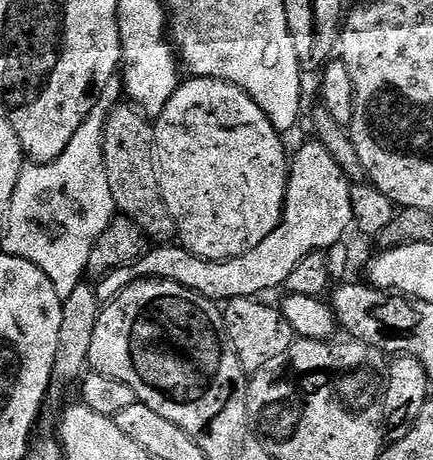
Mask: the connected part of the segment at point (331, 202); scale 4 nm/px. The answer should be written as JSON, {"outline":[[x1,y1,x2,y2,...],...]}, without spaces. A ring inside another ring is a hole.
{"outline":[[308,139,296,153,294,150,289,161,283,218,265,240,257,243,257,247,227,261,206,261,178,243,163,243,144,253,140,261,117,267,117,271,109,271,109,275,98,278,95,285,97,299,100,303,113,301,130,285,148,279,175,281,216,303,226,303,235,297,258,298,266,289,286,286,289,274,296,269,297,263,301,263,301,259,305,259,305,255,332,249,344,240,347,228,352,228,355,219,351,202,352,184,351,178,337,167,337,159,325,151,323,144]]}

